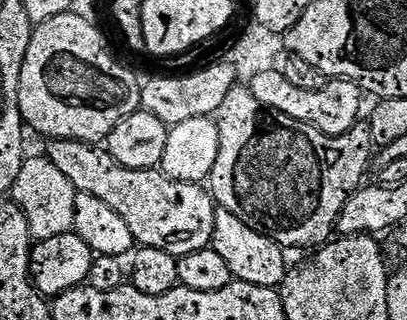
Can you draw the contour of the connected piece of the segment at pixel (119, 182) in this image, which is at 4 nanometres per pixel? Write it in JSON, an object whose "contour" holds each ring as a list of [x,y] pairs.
{"contour":[[[51,140],[49,142],[50,150],[48,150],[48,156],[50,162],[56,167],[60,167],[61,173],[65,175],[68,179],[68,183],[72,183],[75,189],[80,193],[87,193],[92,195],[96,199],[100,199],[100,203],[108,203],[108,207],[112,207],[112,211],[116,211],[116,215],[120,215],[120,219],[124,219],[124,223],[128,223],[128,231],[132,231],[135,242],[139,246],[145,247],[147,249],[155,249],[156,251],[164,251],[168,255],[180,258],[184,255],[192,255],[196,251],[201,249],[211,248],[213,239],[216,237],[216,229],[214,233],[214,209],[216,210],[216,202],[209,192],[202,185],[185,185],[179,181],[168,181],[165,180],[158,171],[151,171],[148,169],[125,169],[120,163],[116,163],[116,159],[112,159],[110,154],[103,151],[101,148],[95,147],[93,144],[87,143],[85,141],[55,141]]]}

